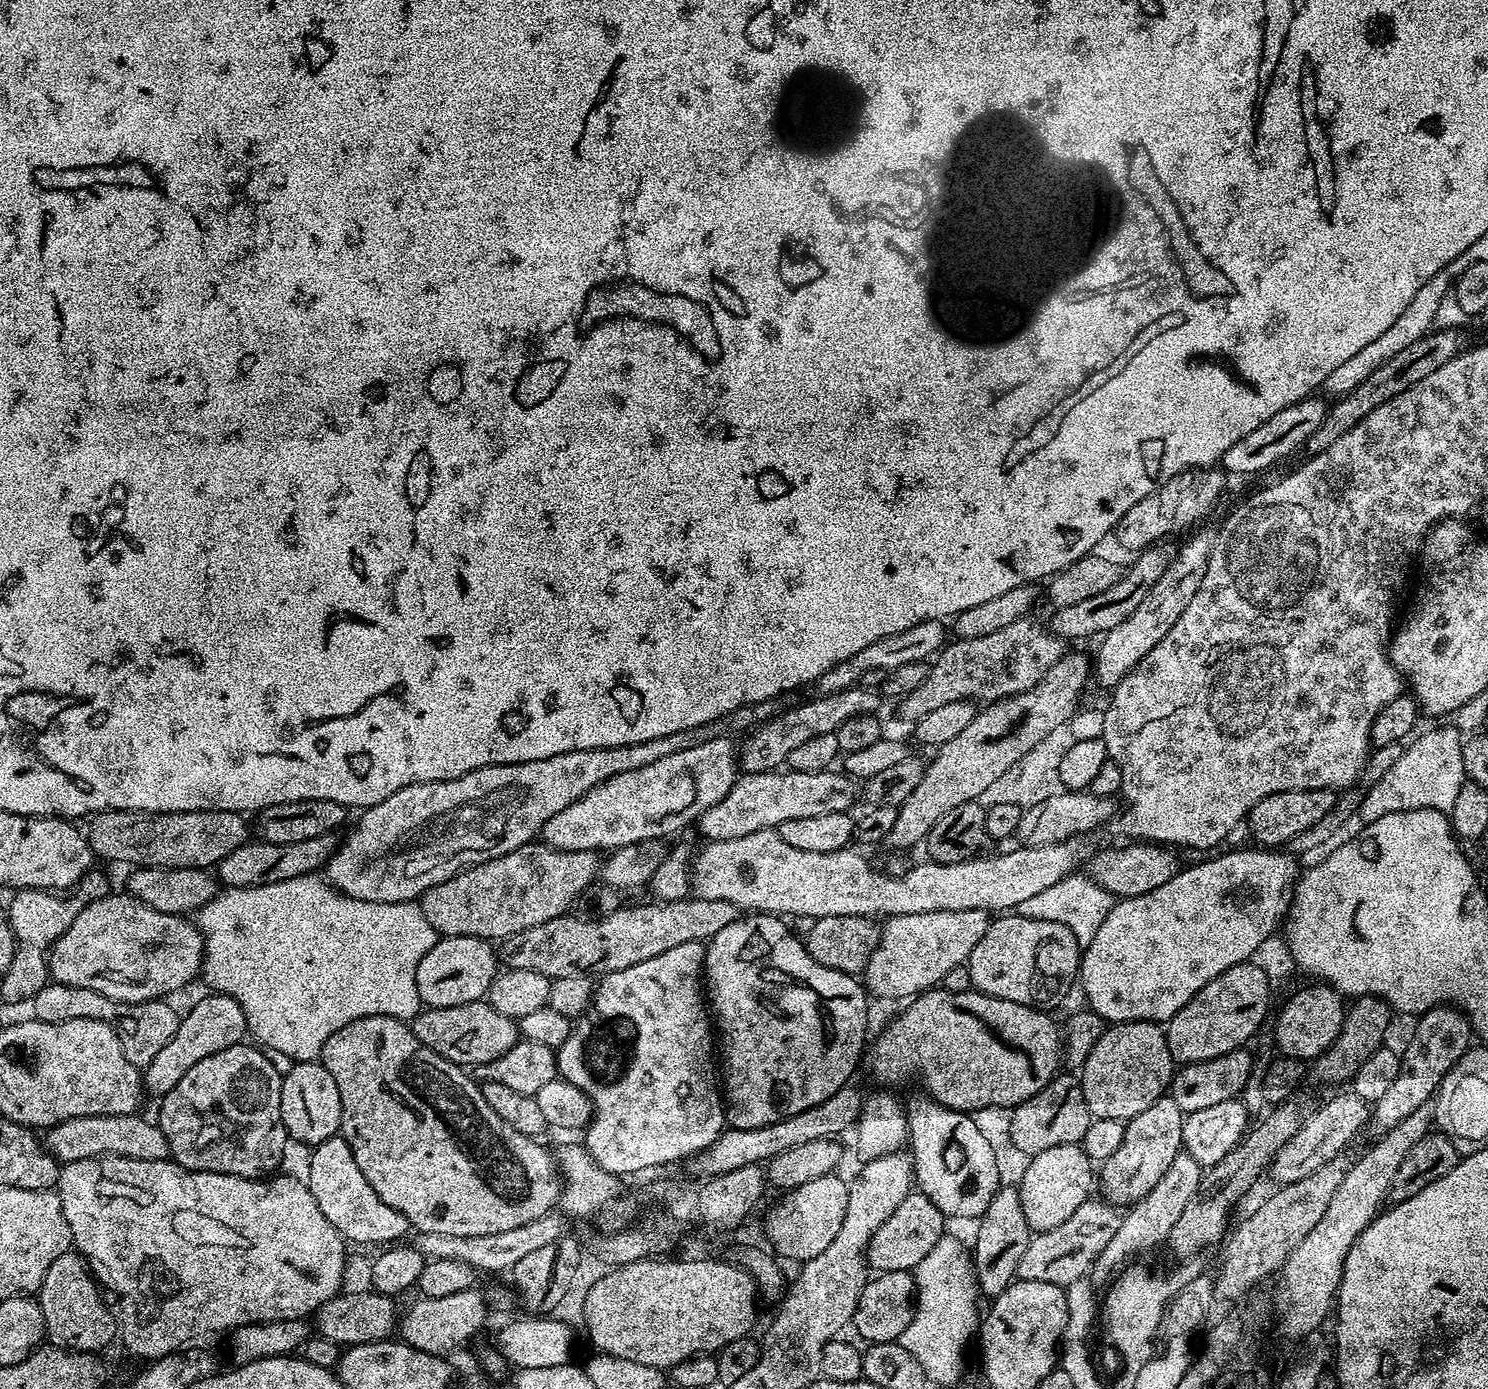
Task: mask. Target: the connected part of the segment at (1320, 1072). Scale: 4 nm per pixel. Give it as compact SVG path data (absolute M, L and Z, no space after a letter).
M1376 996L1355 997L1355 999L1347 1005L1338 1038L1334 1038L1332 1045L1330 1045L1322 1055L1317 1056L1311 1065L1311 1079L1313 1076L1320 1084L1340 1084L1336 1086L1347 1085L1354 1078L1354 1074L1358 1074L1358 1068L1362 1066L1362 1062L1366 1062L1366 1058L1370 1058L1370 1054L1374 1054L1374 1050L1385 1047L1386 1040L1384 1040L1384 1035L1387 1034L1388 1027L1392 1024L1392 1019L1394 1019L1394 1013L1392 1009L1388 1007L1386 1001L1379 1000Z

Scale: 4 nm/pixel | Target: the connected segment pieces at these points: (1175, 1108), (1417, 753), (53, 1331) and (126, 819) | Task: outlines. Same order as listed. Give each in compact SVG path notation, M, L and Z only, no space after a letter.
M1171 1095L1161 1096L1154 1106L1142 1110L1134 1119L1127 1121L1124 1126L1122 1146L1110 1158L1102 1162L1098 1172L1098 1184L1104 1187L1103 1199L1109 1204L1117 1206L1131 1206L1141 1200L1158 1182L1162 1174L1170 1170L1170 1162L1178 1158L1178 1154L1184 1147L1182 1142L1182 1126L1186 1113L1174 1102Z
M1432 728L1429 732L1422 732L1372 785L1367 785L1360 808L1360 816L1364 822L1377 820L1391 812L1427 808L1445 814L1451 813L1454 802L1458 799L1458 790L1462 790L1466 779L1462 762L1462 736L1452 728Z
M75 1251L62 1254L62 1258L53 1262L50 1270L46 1270L46 1278L40 1287L38 1299L44 1315L44 1331L55 1347L64 1348L67 1352L100 1354L112 1339L117 1339L118 1324L113 1313L112 1316L108 1313L87 1267L89 1268L89 1265L85 1257Z
M198 810L197 812L97 812L87 821L86 835L93 857L130 864L136 868L211 869L226 854L238 850L250 839L248 824L238 812Z

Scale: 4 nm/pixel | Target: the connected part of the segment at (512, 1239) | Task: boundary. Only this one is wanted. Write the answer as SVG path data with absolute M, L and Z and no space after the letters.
M549 1214L534 1222L526 1222L526 1226L517 1226L514 1230L502 1230L502 1234L474 1234L473 1236L455 1236L454 1234L419 1233L414 1240L414 1247L428 1260L450 1258L456 1262L466 1262L477 1273L507 1273L515 1264L522 1262L534 1250L542 1246L550 1246L561 1239L564 1232L565 1217L560 1214Z

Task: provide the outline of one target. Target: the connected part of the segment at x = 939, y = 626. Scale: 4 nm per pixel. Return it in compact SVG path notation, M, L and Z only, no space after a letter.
M927 620L926 622L918 622L918 626L910 626L910 630L901 630L898 634L890 634L890 638L878 638L878 642L870 642L864 645L862 650L858 650L850 658L846 658L842 662L838 662L838 666L834 666L830 670L826 670L826 674L822 674L814 681L814 690L816 696L830 696L845 692L846 689L853 687L861 678L862 674L866 674L866 670L894 670L894 666L902 666L905 662L928 662L939 653L940 649L946 643L946 624L943 620Z

